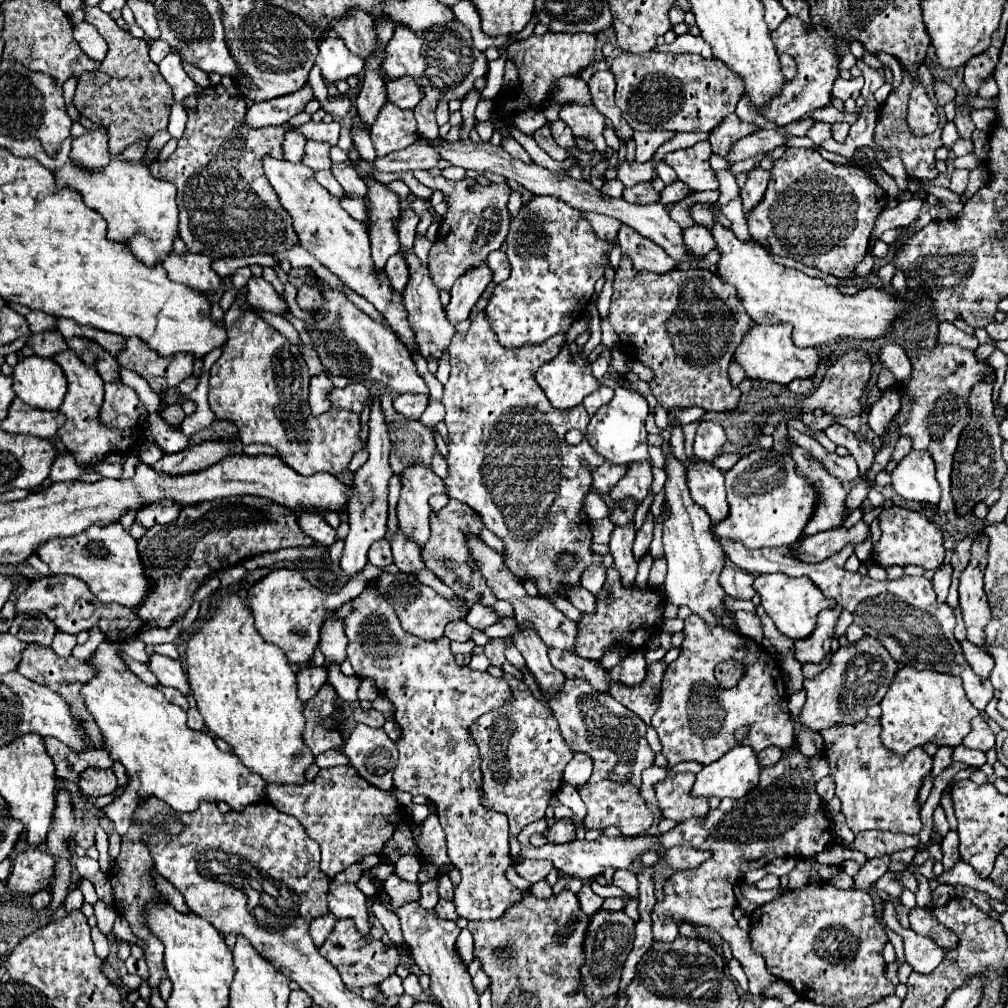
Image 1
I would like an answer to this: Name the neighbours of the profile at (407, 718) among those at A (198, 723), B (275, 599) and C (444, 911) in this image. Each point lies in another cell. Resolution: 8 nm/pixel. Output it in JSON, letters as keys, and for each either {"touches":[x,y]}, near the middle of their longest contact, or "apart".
{"A":"apart","B":{"touches":[359,593]},"C":{"touches":[455,908]}}

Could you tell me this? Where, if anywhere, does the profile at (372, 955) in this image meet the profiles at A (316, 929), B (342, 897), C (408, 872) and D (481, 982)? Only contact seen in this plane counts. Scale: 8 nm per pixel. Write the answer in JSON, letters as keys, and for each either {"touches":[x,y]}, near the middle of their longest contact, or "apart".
{"A":{"touches":[328,934]},"B":{"touches":[355,925]},"C":"apart","D":"apart"}

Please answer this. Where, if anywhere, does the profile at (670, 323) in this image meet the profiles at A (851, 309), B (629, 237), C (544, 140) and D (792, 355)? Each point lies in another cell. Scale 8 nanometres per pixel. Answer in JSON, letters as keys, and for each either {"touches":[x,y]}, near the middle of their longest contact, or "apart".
{"A":{"touches":[737,294]},"B":{"touches":[645,269]},"C":"apart","D":{"touches":[743,339]}}

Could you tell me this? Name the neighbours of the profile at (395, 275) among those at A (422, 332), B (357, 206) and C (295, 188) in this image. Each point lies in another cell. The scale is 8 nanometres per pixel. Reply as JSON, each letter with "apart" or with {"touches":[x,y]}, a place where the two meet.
{"A":{"touches":[408,273]},"B":"apart","C":{"touches":[391,283]}}

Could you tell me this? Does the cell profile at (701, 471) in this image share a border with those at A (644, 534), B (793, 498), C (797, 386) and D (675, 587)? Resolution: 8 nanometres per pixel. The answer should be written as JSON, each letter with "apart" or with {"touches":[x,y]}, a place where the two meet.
{"A":"apart","B":{"touches":[726,499]},"C":"apart","D":{"touches":[696,502]}}

